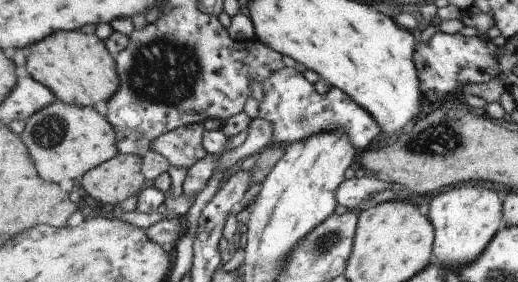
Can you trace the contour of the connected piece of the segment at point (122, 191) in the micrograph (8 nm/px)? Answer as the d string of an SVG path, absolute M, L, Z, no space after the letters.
M119 153L79 179L91 197L103 204L119 204L131 196L139 196L149 184L144 172L144 155Z

